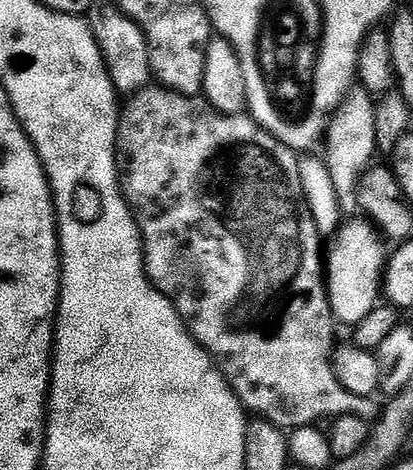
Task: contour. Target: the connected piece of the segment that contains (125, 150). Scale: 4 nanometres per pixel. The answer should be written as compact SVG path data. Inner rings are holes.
M151 83L146 88L138 90L127 101L130 102L127 105L125 102L121 106L118 119L118 143L121 158L124 160L124 172L121 174L120 184L123 193L126 194L126 203L130 207L130 212L134 214L134 222L138 225L138 232L142 235L142 252L146 259L146 274L150 276L150 282L177 307L178 314L185 321L186 328L190 330L190 334L195 341L211 357L217 359L216 364L221 369L222 376L226 378L239 401L242 402L247 410L256 411L254 412L255 414L265 418L267 421L271 421L272 424L278 425L279 428L285 431L317 426L322 423L318 421L324 420L325 417L333 419L335 417L352 416L364 419L367 423L373 422L379 416L377 400L374 397L352 395L352 391L348 391L343 387L334 374L332 352L336 345L336 341L333 341L336 318L332 310L330 310L328 281L324 276L324 241L319 236L316 223L313 221L312 211L309 210L305 195L302 193L300 171L298 170L299 154L275 139L271 133L267 133L261 125L254 122L253 117L241 113L222 113L216 107L212 107L212 103L202 95L189 97L183 93L176 92L174 89L167 89L161 83ZM154 137L172 137L172 139L176 137L174 139L176 143L182 141L182 143L186 143L184 149L192 149L194 151L194 155L192 155L194 157L194 167L196 167L194 177L198 177L196 181L200 181L200 187L202 187L202 181L208 183L208 181L212 181L210 177L218 177L218 173L208 173L210 171L210 163L214 159L218 159L220 163L230 163L232 157L226 157L226 155L234 155L234 163L236 165L244 163L244 171L238 169L238 167L234 167L234 171L232 171L234 177L236 177L236 187L222 189L222 209L164 209L162 197L160 195L156 197L156 191L150 191L152 185L148 185L148 183L152 183L152 181L150 181L150 173L146 171L146 159L136 165L138 153L146 151L146 149L140 149L140 147L146 147L148 139L154 145L154 141L156 141Z

